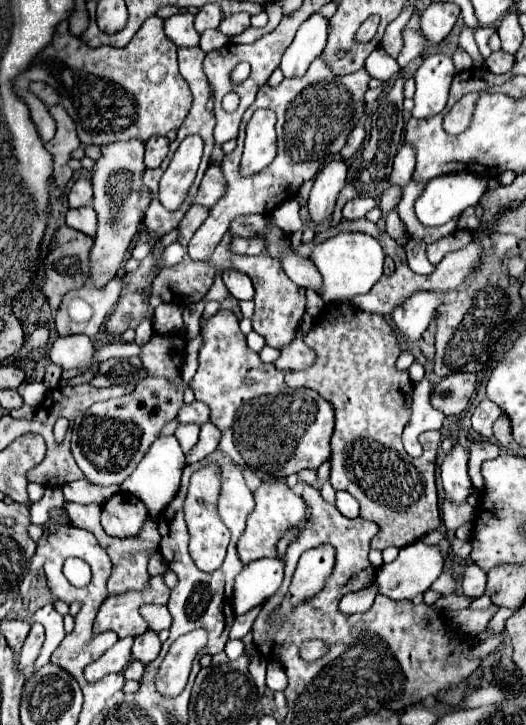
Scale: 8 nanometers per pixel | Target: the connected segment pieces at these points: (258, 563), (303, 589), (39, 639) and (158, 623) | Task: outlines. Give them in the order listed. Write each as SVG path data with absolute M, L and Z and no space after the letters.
M261 558L243 566L235 578L237 600L233 600L235 614L245 614L253 606L265 602L277 592L283 582L283 564L277 558Z
M329 544L311 548L309 552L305 552L299 558L299 564L297 564L297 570L295 570L295 576L293 576L293 582L291 582L291 588L289 588L289 596L281 604L279 612L285 614L295 604L313 596L313 592L317 592L321 588L323 580L331 574L333 564L335 564L335 550Z
M33 624L31 626L31 632L27 636L27 640L23 642L23 648L19 652L19 656L15 658L15 666L21 668L21 672L33 668L39 652L41 652L41 646L43 646L43 640L45 640L45 630L41 624Z
M145 604L141 608L141 616L147 618L147 624L149 624L149 630L153 632L161 632L165 628L171 626L171 614L165 606L153 606L153 604Z

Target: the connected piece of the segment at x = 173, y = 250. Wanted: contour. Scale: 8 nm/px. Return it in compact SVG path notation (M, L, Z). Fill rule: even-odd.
M171 244L165 252L163 252L163 256L161 256L161 260L157 262L157 270L163 270L163 268L169 268L169 266L175 266L175 264L179 264L181 260L183 260L183 256L185 256L185 248L181 246L181 244Z

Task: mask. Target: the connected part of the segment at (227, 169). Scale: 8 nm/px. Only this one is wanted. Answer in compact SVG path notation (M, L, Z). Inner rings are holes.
M315 58L303 76L285 78L279 86L263 84L263 88L259 88L257 92L255 102L247 108L243 116L239 136L237 136L237 148L231 154L227 154L221 162L221 172L227 180L227 192L223 194L223 200L219 200L219 204L215 204L209 210L207 220L193 234L189 242L189 258L195 262L207 260L211 252L219 246L219 240L225 236L229 222L233 218L251 212L273 212L275 206L279 206L285 198L287 200L295 198L299 186L305 180L311 180L321 170L325 160L341 152L347 134L363 114L363 106L365 106L363 94L367 90L369 80L371 78L365 70L357 70L347 76L333 76L333 72L323 64L323 60ZM257 108L271 108L277 114L279 152L277 158L267 168L263 168L253 176L241 178L237 174L237 168L243 152L245 126Z

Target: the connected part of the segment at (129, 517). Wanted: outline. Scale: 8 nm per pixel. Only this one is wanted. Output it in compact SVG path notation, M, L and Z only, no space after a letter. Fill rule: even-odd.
M117 492L103 504L101 526L109 536L129 538L141 532L147 518L149 512L137 496L131 496L129 492Z

